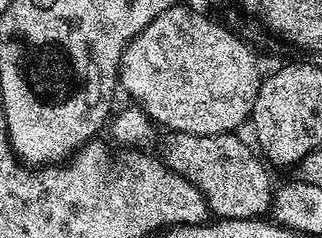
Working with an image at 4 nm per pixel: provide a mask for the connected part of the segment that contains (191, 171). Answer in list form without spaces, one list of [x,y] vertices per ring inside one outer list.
[[[236,132],[216,133],[215,135],[195,135],[194,133],[173,133],[165,141],[165,154],[163,160],[165,166],[173,169],[183,179],[195,183],[199,191],[205,196],[209,205],[210,214],[224,219],[261,219],[270,212],[275,192],[274,182],[269,182],[270,170],[266,162],[255,152],[254,146],[237,138]]]

